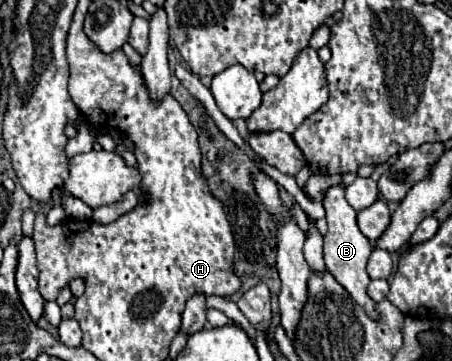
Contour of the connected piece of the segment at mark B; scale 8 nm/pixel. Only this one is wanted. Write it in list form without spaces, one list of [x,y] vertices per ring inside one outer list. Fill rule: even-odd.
[[[343,184],[331,186],[323,196],[323,206],[325,206],[325,220],[329,224],[329,232],[325,234],[325,248],[323,248],[327,270],[339,284],[343,284],[343,288],[353,296],[353,300],[357,300],[367,310],[369,316],[377,318],[375,302],[365,292],[367,284],[369,284],[365,266],[367,266],[367,260],[369,260],[369,254],[373,248],[371,248],[367,236],[363,236],[363,232],[357,226],[357,212],[345,200],[345,186]]]

